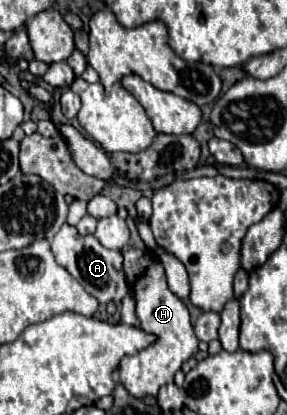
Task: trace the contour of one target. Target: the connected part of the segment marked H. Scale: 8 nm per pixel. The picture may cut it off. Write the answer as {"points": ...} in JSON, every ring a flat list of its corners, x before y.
{"points":[[135,246,121,250,121,254,123,254,125,280,137,302,135,312,139,318,139,328,145,330,147,334,157,336,157,340,149,344,145,350,139,350,135,356,121,358,119,374,123,386,131,396,135,398,143,398,147,394,155,396,163,384,173,382,173,376,181,368,181,364,199,352,197,348,199,340,193,332,187,306,167,286,167,278,161,262,149,250,141,250]]}

